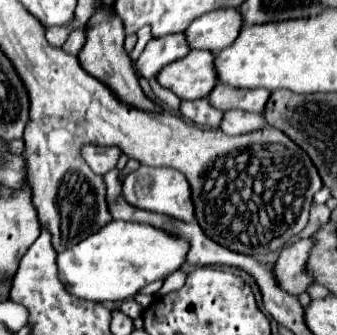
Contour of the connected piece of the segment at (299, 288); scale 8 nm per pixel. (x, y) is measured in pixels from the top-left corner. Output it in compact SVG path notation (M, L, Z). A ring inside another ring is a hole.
M302 238L286 246L274 264L274 274L282 288L294 296L304 292L314 278L306 272L306 260L310 258L310 248L314 248L314 238Z

